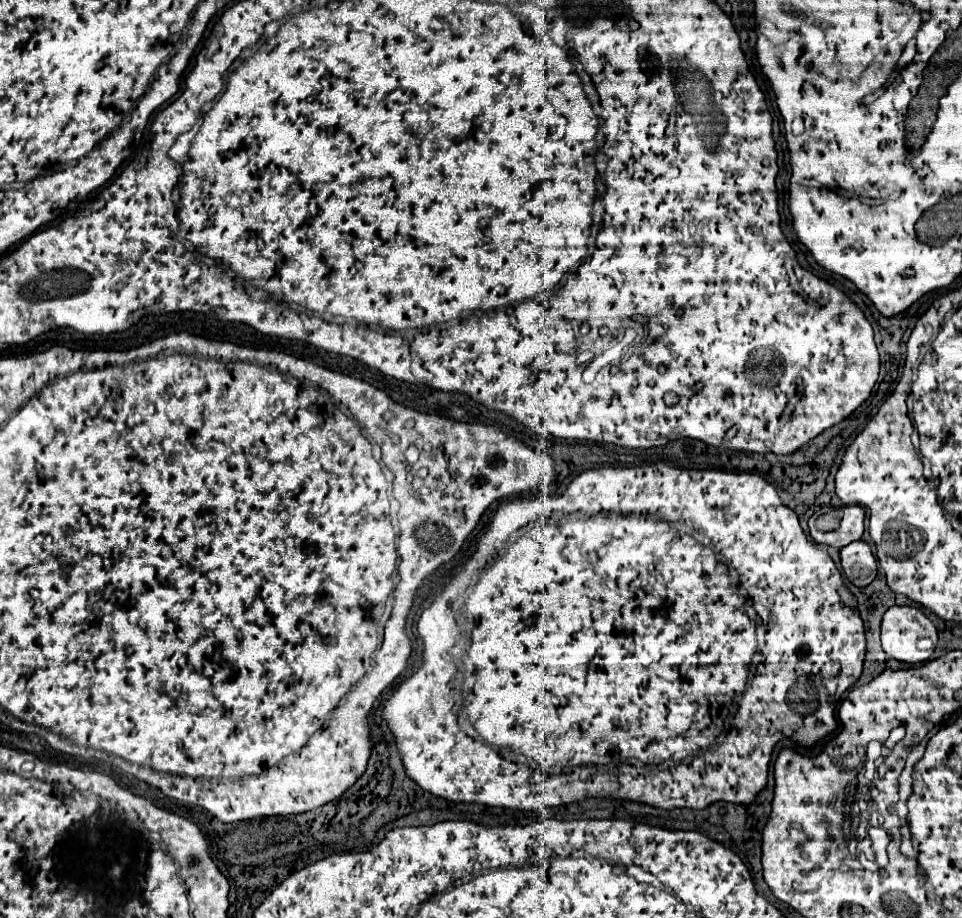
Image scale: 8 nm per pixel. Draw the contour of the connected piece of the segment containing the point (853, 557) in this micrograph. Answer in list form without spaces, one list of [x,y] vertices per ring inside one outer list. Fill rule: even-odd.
[[[854,541],[840,549],[842,569],[850,583],[856,587],[866,587],[876,579],[876,557],[872,555],[868,543]]]

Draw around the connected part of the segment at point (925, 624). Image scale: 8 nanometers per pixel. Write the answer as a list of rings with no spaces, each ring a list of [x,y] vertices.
[[[894,605],[882,617],[882,649],[892,659],[904,663],[928,661],[932,649],[918,649],[918,639],[930,637],[938,639],[932,621],[918,609],[910,605]]]

